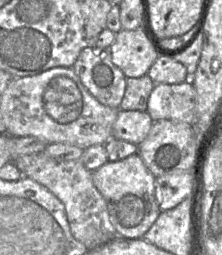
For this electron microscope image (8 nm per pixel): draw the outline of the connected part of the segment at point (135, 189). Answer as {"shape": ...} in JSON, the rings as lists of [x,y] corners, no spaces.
{"shape":[[[138,153],[121,161],[107,161],[92,172],[94,186],[107,203],[110,221],[117,239],[140,239],[153,226],[162,212],[156,200],[156,177]]]}

